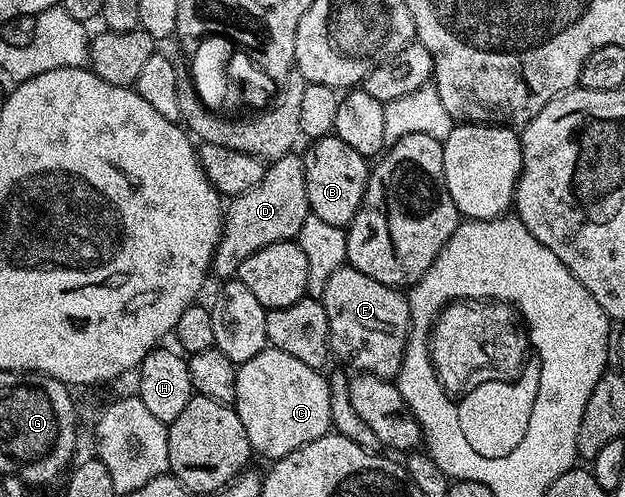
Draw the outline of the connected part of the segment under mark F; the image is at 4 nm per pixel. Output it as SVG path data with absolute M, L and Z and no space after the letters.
M351 265L330 273L322 298L328 322L328 345L333 356L349 363L356 373L395 380L402 365L412 318L408 296L401 288L387 287Z

